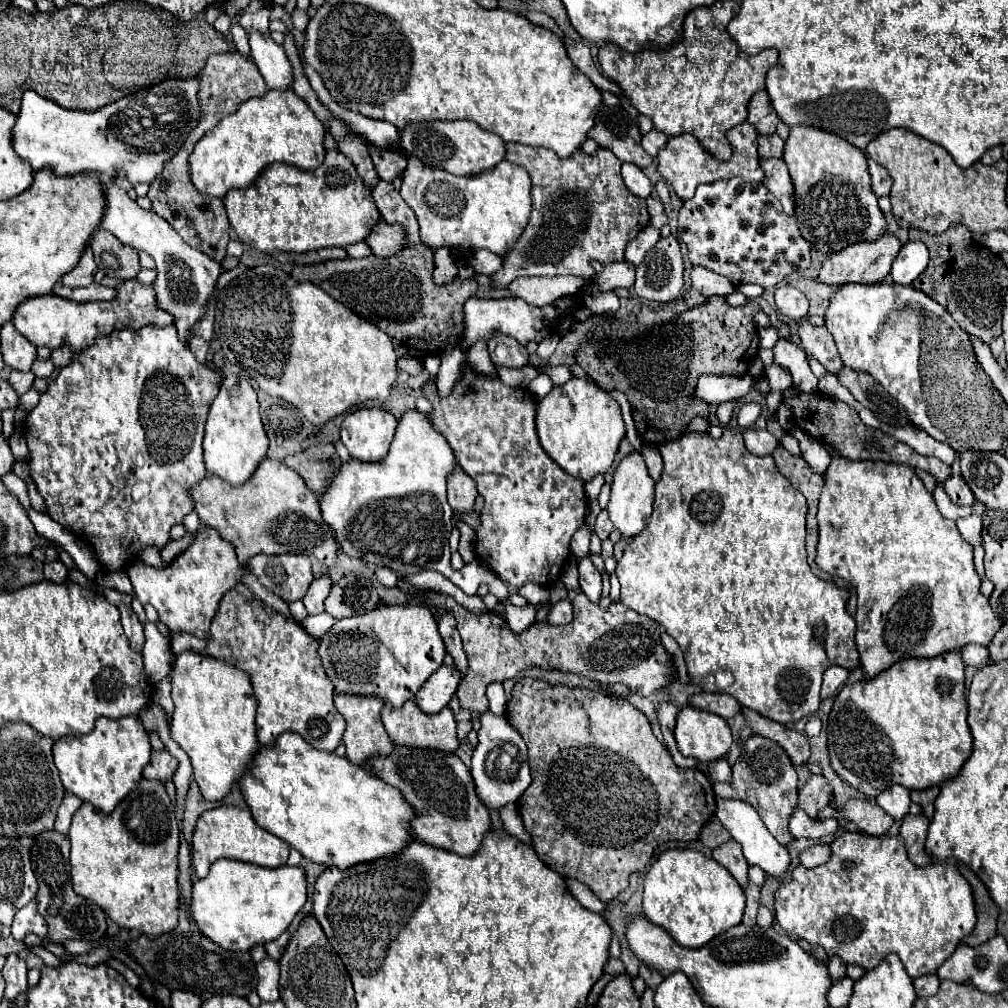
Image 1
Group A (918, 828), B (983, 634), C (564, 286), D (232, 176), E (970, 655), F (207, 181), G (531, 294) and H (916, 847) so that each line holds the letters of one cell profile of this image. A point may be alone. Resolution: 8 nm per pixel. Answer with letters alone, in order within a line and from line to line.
A H
B
C G
D F
E

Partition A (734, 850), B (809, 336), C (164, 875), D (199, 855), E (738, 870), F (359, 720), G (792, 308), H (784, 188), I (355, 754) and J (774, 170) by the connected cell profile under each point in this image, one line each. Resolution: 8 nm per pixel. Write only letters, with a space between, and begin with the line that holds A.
A E
B
C
D
F I
G
H J

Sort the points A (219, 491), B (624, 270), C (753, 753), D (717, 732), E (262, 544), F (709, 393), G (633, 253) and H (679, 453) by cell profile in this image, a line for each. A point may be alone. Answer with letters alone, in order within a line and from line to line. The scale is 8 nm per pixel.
A E
B
C
D
F
G
H

